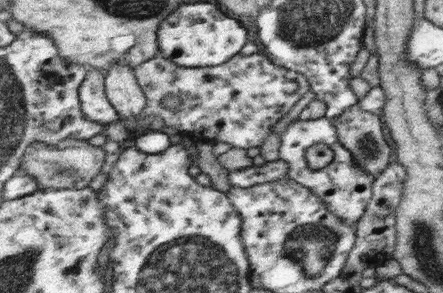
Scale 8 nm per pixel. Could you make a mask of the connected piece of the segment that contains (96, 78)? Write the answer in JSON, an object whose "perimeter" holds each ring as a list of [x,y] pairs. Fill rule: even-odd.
{"perimeter":[[[90,69],[79,89],[83,112],[89,120],[96,120],[102,125],[122,121],[122,117],[107,96],[105,78],[102,70]]]}

